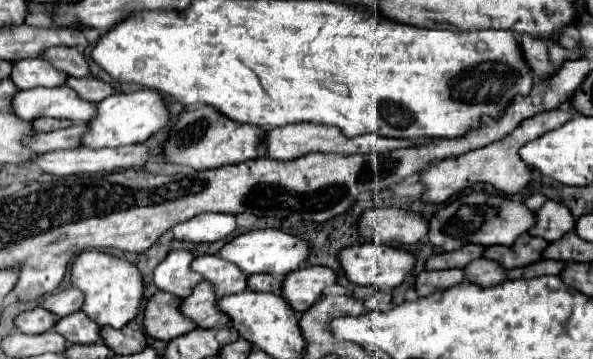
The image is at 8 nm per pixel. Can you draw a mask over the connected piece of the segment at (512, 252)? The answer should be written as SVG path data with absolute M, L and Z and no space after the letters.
M523 234L515 244L511 246L489 246L483 252L483 258L495 260L503 268L517 268L517 266L529 266L537 260L541 260L541 252L545 250L547 242L543 238L533 238Z

